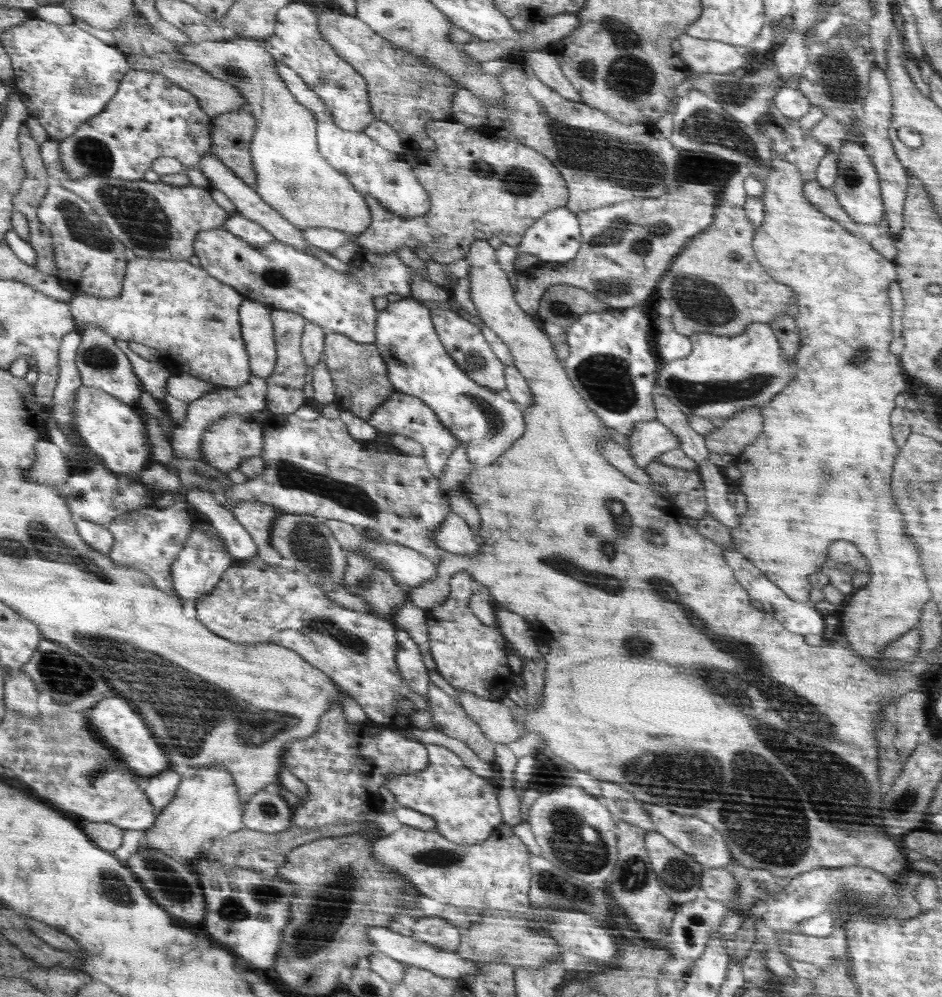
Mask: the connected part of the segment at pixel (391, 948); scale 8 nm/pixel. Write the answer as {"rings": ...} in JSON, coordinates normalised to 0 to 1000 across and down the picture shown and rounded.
{"rings":[[[404,929],[393,931],[392,943],[397,948],[399,955],[431,967],[434,971],[449,971],[469,981],[479,981],[486,984],[488,981],[496,979],[496,977],[504,977],[511,971],[508,966],[490,962],[486,957],[482,957],[482,954],[469,953],[463,949],[442,944],[439,940],[431,940],[425,936],[417,935],[414,931],[406,931]]]}

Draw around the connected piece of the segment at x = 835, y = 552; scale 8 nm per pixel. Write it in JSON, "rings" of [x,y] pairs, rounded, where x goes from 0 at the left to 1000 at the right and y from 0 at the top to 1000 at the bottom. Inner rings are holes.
{"rings":[[[887,542],[878,553],[878,561],[883,561],[886,565],[894,565],[902,570],[904,574],[903,585],[908,592],[916,589],[925,582],[923,576],[923,566],[920,560],[911,553],[907,546],[897,542]]]}

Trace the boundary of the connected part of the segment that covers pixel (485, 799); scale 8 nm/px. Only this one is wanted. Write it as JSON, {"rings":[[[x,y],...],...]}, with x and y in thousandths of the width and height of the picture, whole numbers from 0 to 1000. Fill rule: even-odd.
{"rings":[[[452,746],[451,750],[455,757],[455,766],[452,770],[439,775],[414,776],[410,790],[418,796],[421,808],[437,810],[458,818],[463,825],[462,831],[484,847],[502,848],[514,845],[534,825],[530,811],[529,784],[507,778],[477,750],[463,746]]]}

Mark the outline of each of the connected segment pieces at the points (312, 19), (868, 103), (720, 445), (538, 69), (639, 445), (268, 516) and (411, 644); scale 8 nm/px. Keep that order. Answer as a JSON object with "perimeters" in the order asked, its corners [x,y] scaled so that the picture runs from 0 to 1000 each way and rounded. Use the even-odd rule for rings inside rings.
{"perimeters":[[[[309,2],[295,11],[291,34],[276,40],[289,54],[290,60],[305,65],[339,95],[350,108],[354,120],[369,132],[386,132],[400,120],[392,103],[391,85],[387,77],[363,58],[341,35],[338,25],[337,5]]],[[[928,66],[928,68],[926,68],[923,76],[921,94],[919,95],[919,98],[917,98],[916,112],[910,118],[910,127],[914,143],[919,147],[920,151],[923,151],[926,156],[927,164],[929,165],[932,177],[935,180],[935,193],[936,198],[939,200],[939,212],[942,219],[942,226],[938,233],[941,233],[941,231],[945,231],[945,233],[947,233],[947,237],[949,237],[949,233],[953,233],[954,235],[961,227],[959,211],[961,208],[961,201],[964,196],[964,181],[966,175],[964,174],[964,170],[961,165],[953,160],[951,150],[948,148],[948,144],[945,144],[945,140],[943,140],[943,126],[947,126],[945,124],[945,120],[948,120],[948,96],[945,96],[945,86],[943,86],[943,81],[944,80],[941,80],[939,72],[936,69],[932,66]]],[[[796,408],[781,414],[775,420],[759,422],[758,434],[747,437],[748,447],[756,456],[776,455],[786,457],[811,432],[809,408]]],[[[556,49],[554,53],[557,54],[558,66],[562,66],[580,85],[591,90],[603,100],[617,102],[615,92],[600,77],[600,73],[592,65],[591,58],[584,52]]],[[[699,421],[678,424],[669,436],[665,437],[669,455],[677,469],[685,471],[696,458],[709,451],[722,448],[722,441]]],[[[249,504],[248,516],[253,524],[264,534],[268,543],[272,545],[272,559],[282,566],[298,567],[301,561],[289,550],[289,530],[297,520],[299,512],[289,506],[279,504]]],[[[421,630],[420,637],[425,644],[420,663],[426,677],[431,682],[431,688],[438,695],[444,695],[452,701],[458,684],[454,681],[454,670],[448,662],[447,652],[429,631]]]]}

